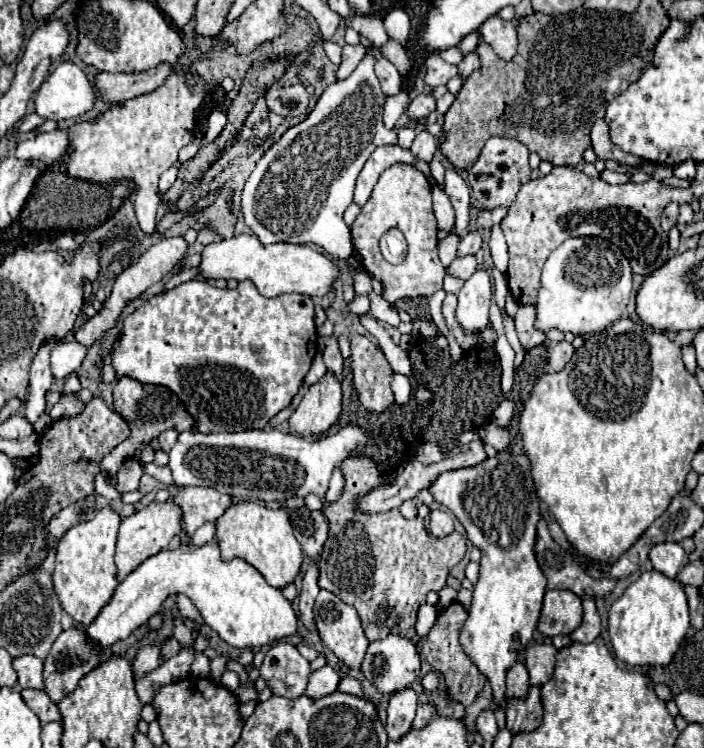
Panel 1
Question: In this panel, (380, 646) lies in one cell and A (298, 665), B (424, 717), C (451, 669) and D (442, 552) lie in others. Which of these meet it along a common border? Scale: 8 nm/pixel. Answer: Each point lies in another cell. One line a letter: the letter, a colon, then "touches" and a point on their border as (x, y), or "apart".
A: apart
B: apart
C: touches (420, 653)
D: touches (397, 634)

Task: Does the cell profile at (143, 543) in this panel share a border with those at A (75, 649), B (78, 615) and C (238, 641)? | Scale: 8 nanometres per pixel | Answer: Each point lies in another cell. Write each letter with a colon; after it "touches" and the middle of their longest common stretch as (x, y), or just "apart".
A: apart
B: touches (114, 551)
C: touches (143, 562)

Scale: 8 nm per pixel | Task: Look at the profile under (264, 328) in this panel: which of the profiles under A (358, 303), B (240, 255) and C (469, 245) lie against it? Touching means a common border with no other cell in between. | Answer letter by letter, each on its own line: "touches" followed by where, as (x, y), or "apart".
A: apart
B: touches (273, 296)
C: apart

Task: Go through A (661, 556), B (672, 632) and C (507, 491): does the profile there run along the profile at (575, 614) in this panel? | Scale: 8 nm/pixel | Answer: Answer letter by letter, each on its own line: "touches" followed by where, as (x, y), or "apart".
A: apart
B: apart
C: touches (541, 609)

